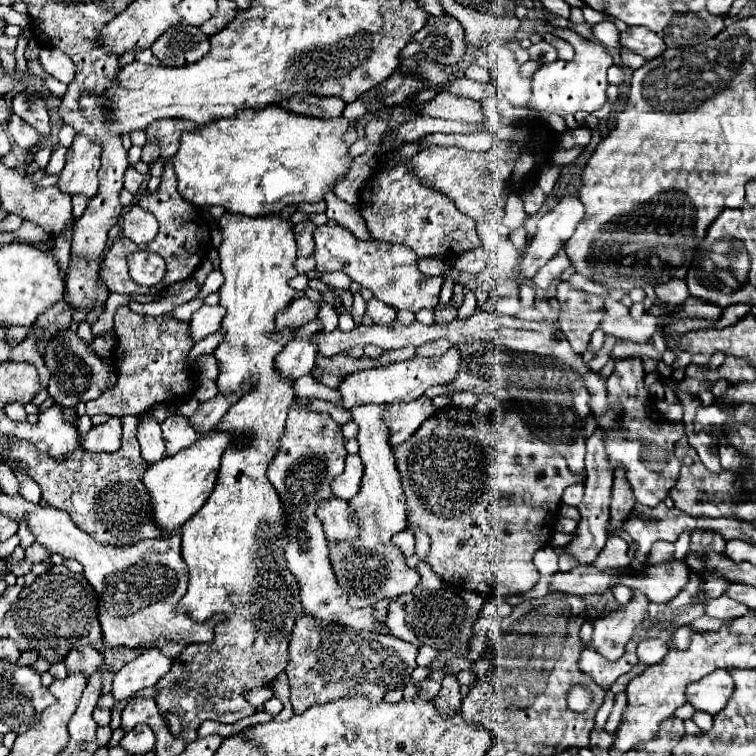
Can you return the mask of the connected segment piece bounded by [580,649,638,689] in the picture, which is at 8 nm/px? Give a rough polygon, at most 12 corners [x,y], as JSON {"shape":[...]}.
{"shape":[[594,649],[580,653],[580,669],[604,689],[638,665],[636,653],[616,661]]}

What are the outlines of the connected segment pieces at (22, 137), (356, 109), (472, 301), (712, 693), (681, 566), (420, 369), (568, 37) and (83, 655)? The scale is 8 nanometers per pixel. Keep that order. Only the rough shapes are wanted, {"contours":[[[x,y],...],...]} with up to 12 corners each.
{"contours":[[[10,117],[16,145],[30,151],[38,143],[38,131],[30,123]],[[360,99],[346,105],[344,115],[350,121],[366,115],[366,105]],[[466,289],[458,319],[468,319],[476,311],[476,297]],[[714,671],[686,689],[698,711],[716,715],[734,693],[728,671]],[[684,561],[646,567],[638,589],[652,603],[670,603],[688,583]],[[458,347],[348,375],[344,409],[418,399],[448,385]],[[574,31],[554,33],[572,61],[532,75],[528,109],[592,113],[606,103],[612,57]],[[90,645],[70,651],[64,659],[70,673],[90,677],[104,661]]]}

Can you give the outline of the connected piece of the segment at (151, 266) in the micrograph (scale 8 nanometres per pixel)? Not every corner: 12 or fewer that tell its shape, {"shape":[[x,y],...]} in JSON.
{"shape":[[148,251],[128,257],[130,277],[156,285],[166,275],[166,261]]}

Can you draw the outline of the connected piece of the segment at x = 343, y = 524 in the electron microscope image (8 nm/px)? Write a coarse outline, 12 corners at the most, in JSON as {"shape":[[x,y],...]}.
{"shape":[[344,499],[318,507],[330,543],[356,539],[360,527]]}

